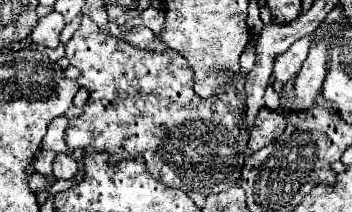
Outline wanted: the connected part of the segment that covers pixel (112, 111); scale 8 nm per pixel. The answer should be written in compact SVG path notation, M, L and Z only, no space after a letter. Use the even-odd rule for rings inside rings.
M83 16L77 32L65 44L69 62L81 70L79 84L89 88L89 100L85 104L85 112L71 120L67 126L65 142L69 148L83 148L85 152L105 150L113 156L113 160L143 156L147 170L167 186L181 188L183 192L201 192L203 196L219 194L237 184L243 168L243 150L247 146L247 130L245 130L245 100L247 94L243 90L243 76L235 76L229 86L223 86L219 94L211 98L199 98L193 92L191 70L183 56L173 50L165 50L163 54L155 54L143 48L135 48L123 40L113 38L107 30L99 30L97 24Z

